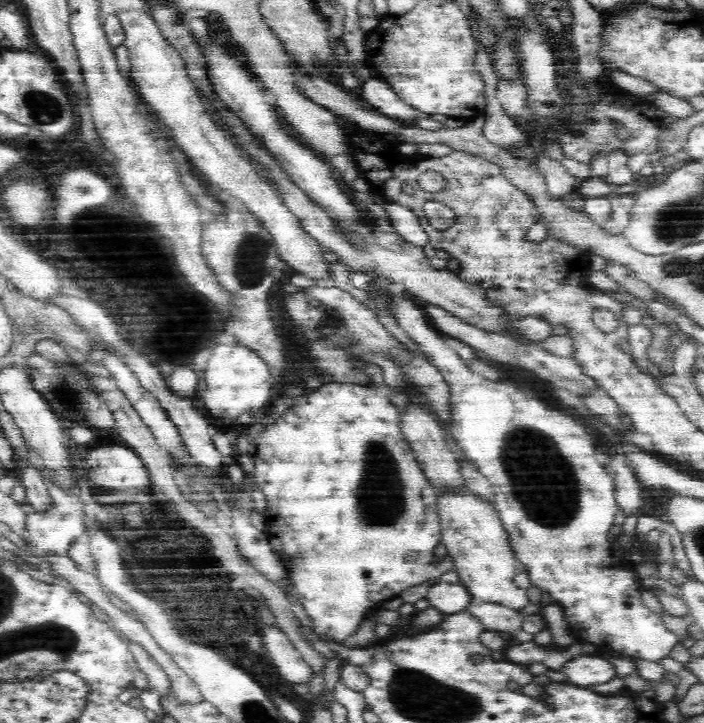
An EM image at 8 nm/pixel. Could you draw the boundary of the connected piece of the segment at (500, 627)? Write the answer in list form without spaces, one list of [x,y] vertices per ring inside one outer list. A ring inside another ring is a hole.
[[[471,602],[467,607],[485,627],[485,631],[494,631],[511,636],[524,630],[524,619],[516,609],[508,608],[496,602]]]

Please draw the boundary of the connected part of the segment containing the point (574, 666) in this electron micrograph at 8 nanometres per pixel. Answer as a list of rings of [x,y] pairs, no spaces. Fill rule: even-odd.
[[[581,654],[574,657],[562,671],[568,676],[571,684],[606,683],[617,677],[616,665],[602,656]]]

